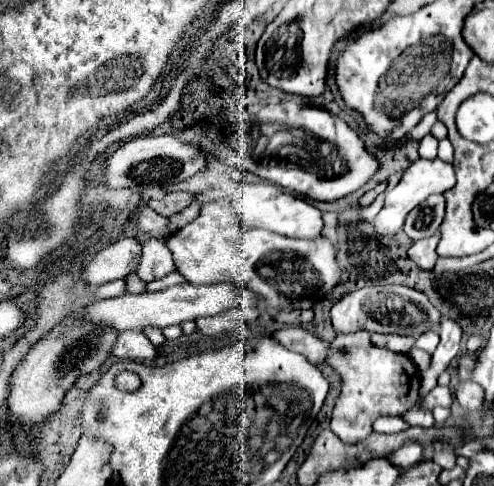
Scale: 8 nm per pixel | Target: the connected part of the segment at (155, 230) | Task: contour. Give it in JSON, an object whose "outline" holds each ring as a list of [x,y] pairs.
{"outline":[[[145,207],[137,215],[137,231],[139,231],[139,235],[149,235],[149,237],[165,239],[167,237],[167,227],[169,227],[169,219],[159,215],[159,213],[155,213],[149,207]]]}

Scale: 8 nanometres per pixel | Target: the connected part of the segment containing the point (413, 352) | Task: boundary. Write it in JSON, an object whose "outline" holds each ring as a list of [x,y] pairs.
{"outline":[[[415,347],[408,351],[408,356],[417,366],[419,372],[427,370],[432,360],[431,354]]]}

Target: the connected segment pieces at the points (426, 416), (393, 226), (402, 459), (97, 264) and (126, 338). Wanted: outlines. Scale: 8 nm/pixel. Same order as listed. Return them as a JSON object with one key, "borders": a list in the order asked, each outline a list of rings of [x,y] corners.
{"borders":[[[[413,405],[407,413],[403,413],[403,421],[409,425],[419,425],[419,427],[435,427],[435,419],[431,411],[423,409],[421,405]]],[[[417,159],[401,177],[401,181],[397,183],[397,187],[393,187],[387,197],[385,197],[385,205],[379,211],[379,215],[375,217],[375,229],[381,235],[395,235],[403,223],[407,213],[417,207],[421,201],[425,201],[425,197],[433,195],[433,193],[445,193],[455,185],[455,173],[453,173],[453,165],[445,163],[441,159]]],[[[419,443],[403,445],[401,449],[395,449],[393,453],[387,453],[385,459],[389,463],[393,463],[393,467],[397,467],[397,469],[409,469],[417,461],[421,461],[421,451],[423,451],[423,447]]],[[[121,239],[99,251],[81,271],[85,285],[103,285],[115,279],[125,279],[137,265],[141,243],[137,239]]],[[[125,331],[125,333],[119,333],[111,353],[119,359],[145,361],[145,359],[153,359],[157,355],[157,349],[151,345],[151,341],[143,333]]]]}

